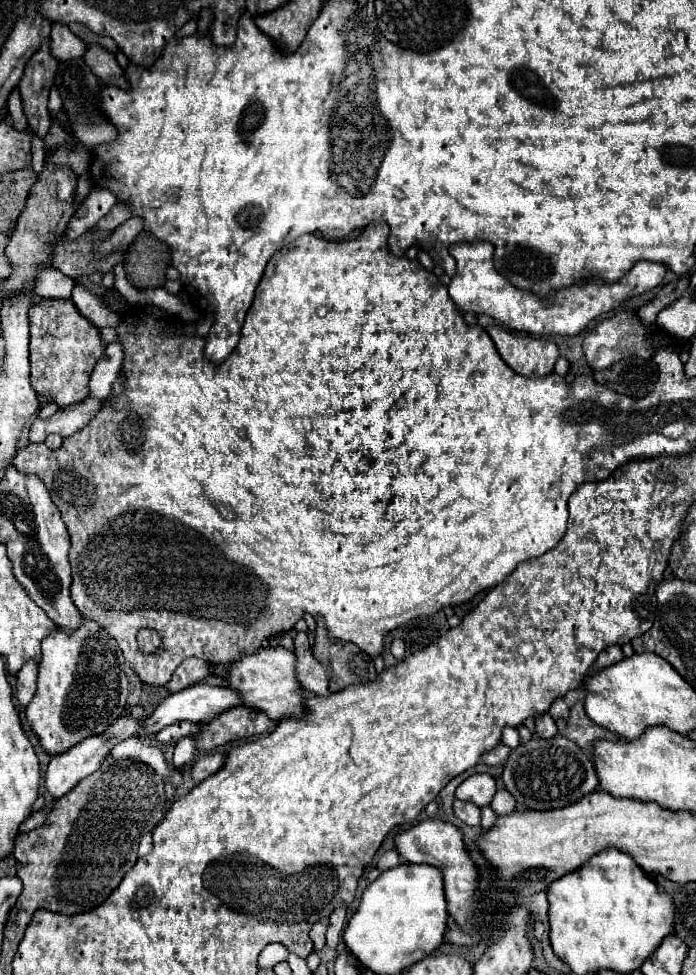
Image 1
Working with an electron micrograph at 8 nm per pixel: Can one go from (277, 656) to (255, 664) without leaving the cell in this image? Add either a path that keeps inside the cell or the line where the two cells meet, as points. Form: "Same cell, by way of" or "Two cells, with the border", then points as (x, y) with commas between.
Same cell, by way of (275, 662)

